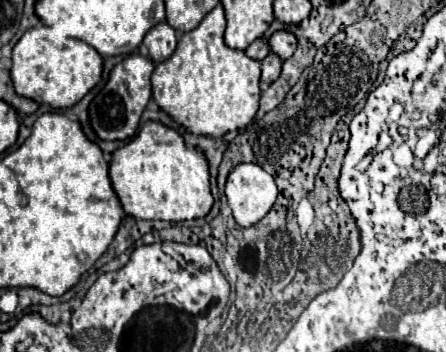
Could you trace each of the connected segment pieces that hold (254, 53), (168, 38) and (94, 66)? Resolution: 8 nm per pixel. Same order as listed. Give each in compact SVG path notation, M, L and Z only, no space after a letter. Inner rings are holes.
M258 38L256 42L252 42L252 44L246 48L246 54L248 54L250 58L264 60L264 58L270 54L270 44L268 44L268 40L264 40L264 38Z
M168 22L156 24L144 38L144 46L148 48L148 56L152 58L154 64L160 64L168 56L172 56L176 44L178 44L178 34Z
M44 24L28 30L12 50L10 74L16 92L52 108L78 104L102 80L102 70L104 58L90 44L68 36L54 36Z

